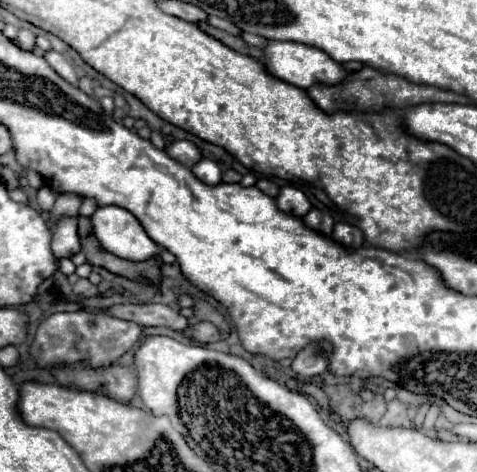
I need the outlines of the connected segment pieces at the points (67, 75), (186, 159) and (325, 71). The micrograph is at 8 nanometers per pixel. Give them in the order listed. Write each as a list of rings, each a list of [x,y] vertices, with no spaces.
[[[49,49],[49,51],[45,51],[45,55],[43,55],[43,57],[47,59],[47,63],[51,65],[51,69],[53,69],[57,75],[61,75],[67,83],[77,85],[75,69],[73,69],[73,67],[71,67],[71,63],[65,59],[65,55],[61,55],[61,53],[57,53],[57,51]]]
[[[175,141],[167,147],[167,153],[187,167],[193,167],[201,159],[201,151],[191,141]]]
[[[267,41],[267,45],[263,47],[263,57],[261,63],[265,67],[265,71],[277,79],[283,79],[285,83],[291,83],[299,89],[307,89],[315,83],[325,83],[325,85],[337,85],[341,83],[347,73],[341,69],[339,63],[335,63],[327,53],[315,49],[315,47],[307,47],[301,43],[289,43],[289,41]]]

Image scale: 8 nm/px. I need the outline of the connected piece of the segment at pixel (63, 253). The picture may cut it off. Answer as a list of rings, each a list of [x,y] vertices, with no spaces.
[[[63,217],[55,223],[51,249],[57,259],[73,257],[77,251],[81,251],[77,235],[77,217]]]

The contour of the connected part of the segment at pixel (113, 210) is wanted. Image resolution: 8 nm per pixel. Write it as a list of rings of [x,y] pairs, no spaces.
[[[99,207],[91,223],[99,243],[121,259],[147,261],[159,253],[159,245],[145,233],[135,215],[123,207]]]

